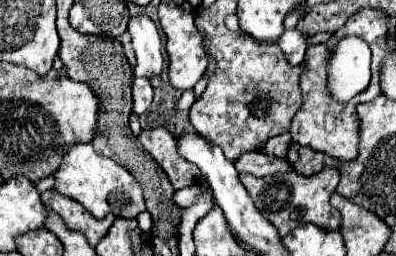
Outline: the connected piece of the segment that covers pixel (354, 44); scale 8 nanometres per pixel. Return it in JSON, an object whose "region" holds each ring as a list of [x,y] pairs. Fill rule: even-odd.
{"region":[[[345,37],[329,59],[329,91],[337,101],[349,101],[365,91],[371,79],[371,49],[359,37]]]}

